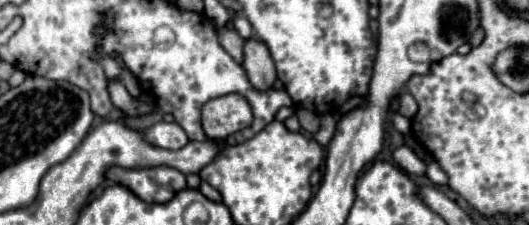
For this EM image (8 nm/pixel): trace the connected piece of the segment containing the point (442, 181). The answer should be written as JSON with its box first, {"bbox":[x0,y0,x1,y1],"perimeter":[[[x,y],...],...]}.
{"bbox":[426,162,448,186],"perimeter":[[[432,162],[430,166],[427,167],[426,176],[439,186],[447,185],[448,177],[446,172],[436,164],[436,162]]]}

